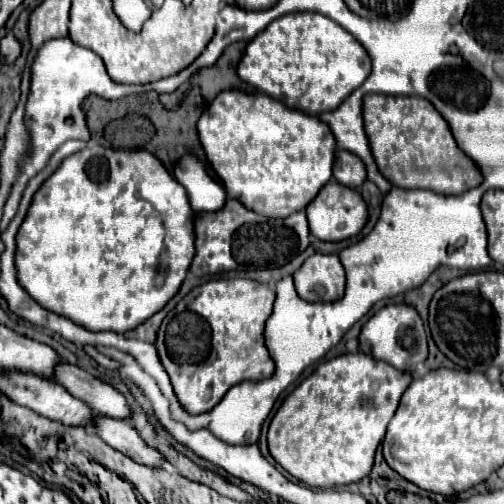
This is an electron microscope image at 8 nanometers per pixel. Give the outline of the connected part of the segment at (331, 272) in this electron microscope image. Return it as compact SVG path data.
M316 253L294 273L294 285L304 301L336 301L344 295L344 267L338 255Z

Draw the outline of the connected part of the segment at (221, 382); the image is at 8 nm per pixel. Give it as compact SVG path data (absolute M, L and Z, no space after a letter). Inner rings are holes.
M218 279L208 281L194 287L174 311L166 315L158 333L158 353L164 361L164 369L168 369L172 387L176 389L178 401L192 413L206 413L210 411L230 387L252 379L268 379L274 373L274 361L264 345L264 325L272 315L276 293L268 289L260 281L252 279Z

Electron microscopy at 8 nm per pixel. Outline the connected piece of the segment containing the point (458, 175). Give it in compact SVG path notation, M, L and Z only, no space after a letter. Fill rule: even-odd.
M366 95L364 129L378 169L396 187L430 189L436 193L456 195L482 183L480 169L458 149L446 119L428 99Z

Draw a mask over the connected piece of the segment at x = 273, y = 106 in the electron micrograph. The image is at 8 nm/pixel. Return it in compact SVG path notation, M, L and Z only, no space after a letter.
M236 89L222 91L202 113L198 121L198 135L212 169L224 183L226 193L244 201L248 209L256 209L256 213L268 219L284 219L306 209L316 193L332 179L336 157L336 137L332 129L318 117L300 109L290 109L282 101L264 93L244 93Z

